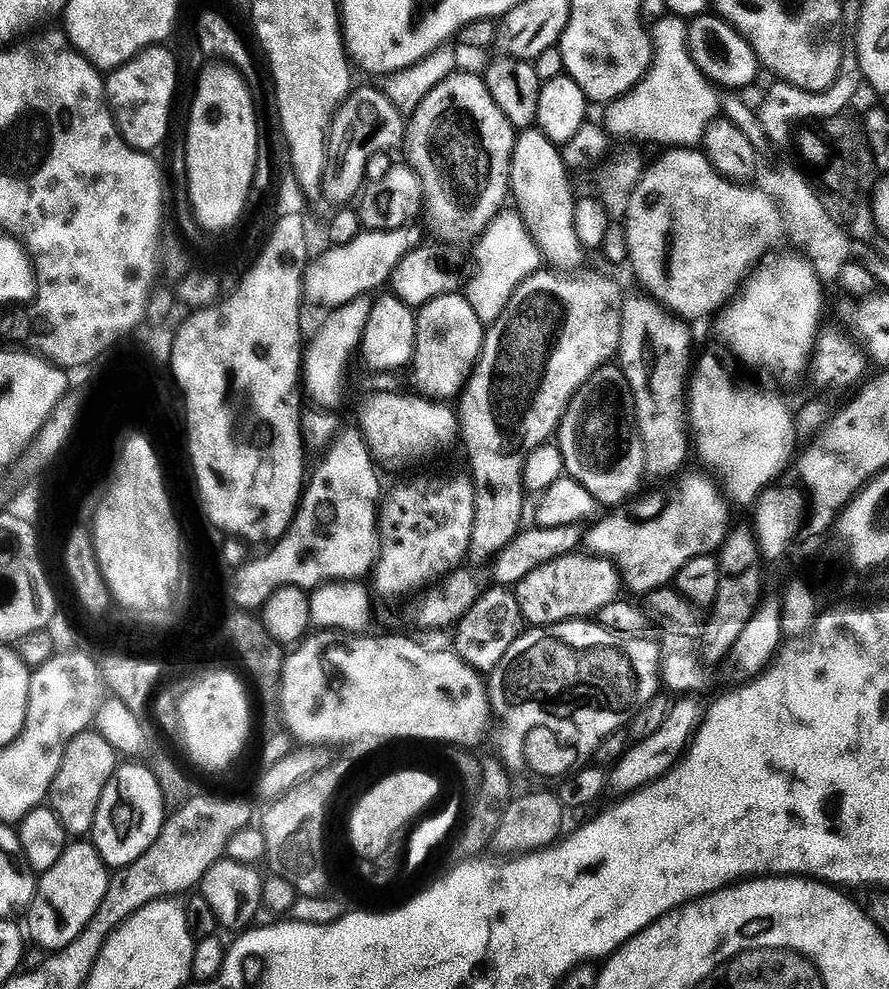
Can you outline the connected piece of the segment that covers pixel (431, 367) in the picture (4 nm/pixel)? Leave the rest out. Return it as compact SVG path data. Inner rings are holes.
M467 295L439 296L416 312L416 380L428 398L459 397L484 345L485 324L474 314Z

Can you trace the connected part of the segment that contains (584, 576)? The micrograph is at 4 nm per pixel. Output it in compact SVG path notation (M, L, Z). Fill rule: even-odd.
M591 558L581 564L567 564L567 559L556 559L551 564L544 564L534 570L528 577L521 581L515 589L520 608L524 612L525 621L532 626L547 626L561 624L563 620L579 620L581 618L595 617L604 607L619 601L622 594L622 581L620 572L614 564L603 558Z

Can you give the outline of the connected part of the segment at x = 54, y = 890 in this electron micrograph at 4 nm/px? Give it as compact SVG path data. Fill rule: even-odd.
M72 842L62 858L50 866L38 880L32 907L26 913L27 931L44 948L59 950L70 946L98 912L106 897L110 869L91 842ZM32 931L32 932L31 932Z

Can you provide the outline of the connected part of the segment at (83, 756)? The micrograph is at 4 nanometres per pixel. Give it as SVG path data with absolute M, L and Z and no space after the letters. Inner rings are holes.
M89 730L72 739L46 801L47 807L58 814L69 837L84 838L91 833L98 814L98 802L117 767L118 753L99 732Z

